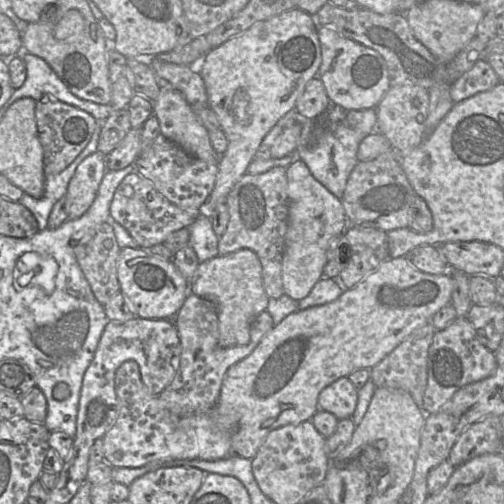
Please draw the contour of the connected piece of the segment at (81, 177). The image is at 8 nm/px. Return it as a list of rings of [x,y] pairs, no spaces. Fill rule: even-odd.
[[[100,151],[86,157],[71,178],[66,198],[68,219],[80,218],[93,204],[107,171],[107,155]]]

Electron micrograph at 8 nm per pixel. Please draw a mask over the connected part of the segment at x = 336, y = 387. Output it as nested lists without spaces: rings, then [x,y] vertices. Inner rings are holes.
[[[348,376],[325,387],[318,396],[318,407],[334,414],[339,420],[353,415],[358,401],[358,389]]]

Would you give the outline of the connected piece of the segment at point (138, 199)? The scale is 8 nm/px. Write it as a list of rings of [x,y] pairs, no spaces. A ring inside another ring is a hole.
[[[136,171],[123,179],[110,207],[111,218],[127,230],[140,249],[163,244],[173,232],[192,225],[199,212],[200,210],[182,209],[171,203],[149,179]]]

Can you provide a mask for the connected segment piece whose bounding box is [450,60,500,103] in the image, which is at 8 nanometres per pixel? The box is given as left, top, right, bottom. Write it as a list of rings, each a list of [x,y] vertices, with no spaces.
[[[486,60],[477,61],[450,86],[450,97],[457,103],[479,92],[491,89],[500,82]]]

